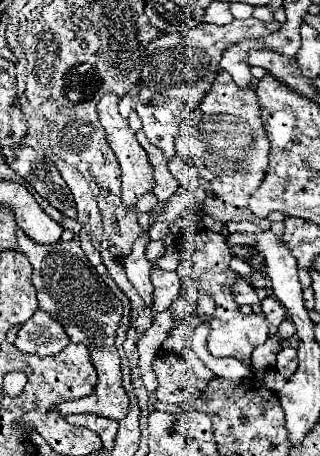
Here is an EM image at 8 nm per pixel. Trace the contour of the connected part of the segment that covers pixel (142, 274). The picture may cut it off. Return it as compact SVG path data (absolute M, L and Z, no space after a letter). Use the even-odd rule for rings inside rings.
M142 233L140 239L136 239L136 243L132 247L132 253L126 257L124 269L126 269L126 275L128 275L130 283L140 293L142 301L148 307L152 307L152 283L150 283L150 269L152 267L150 267L150 263L144 257L146 245L148 245L148 235Z

